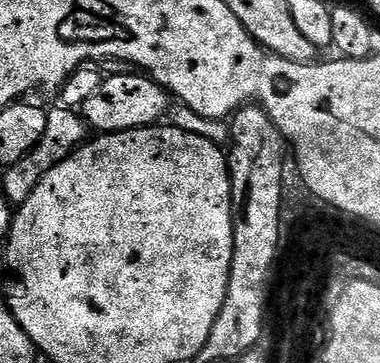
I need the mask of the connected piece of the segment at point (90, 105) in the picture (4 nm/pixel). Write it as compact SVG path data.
M124 70L121 76L112 76L109 80L102 81L100 89L93 96L85 98L82 115L89 129L96 134L151 128L159 125L164 115L166 117L169 115L168 100L170 101L170 93L157 84L151 76L133 74L131 71Z

